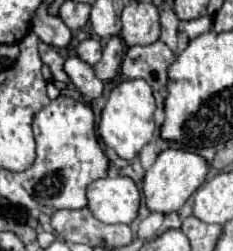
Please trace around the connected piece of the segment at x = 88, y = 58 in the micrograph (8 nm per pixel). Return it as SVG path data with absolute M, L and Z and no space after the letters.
M86 39L78 45L78 57L90 65L96 65L102 57L102 45L98 39Z

